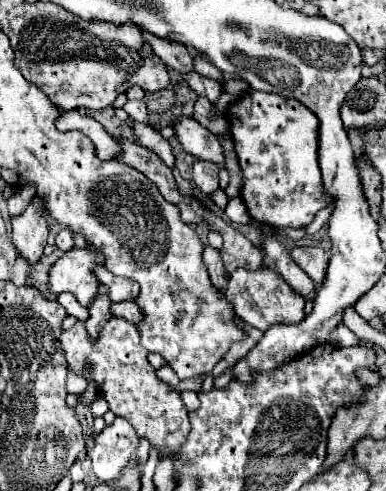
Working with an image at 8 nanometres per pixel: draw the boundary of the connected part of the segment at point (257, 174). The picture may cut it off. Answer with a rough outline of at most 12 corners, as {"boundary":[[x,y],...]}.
{"boundary":[[247,90],[225,112],[249,216],[305,228],[331,204],[315,114]]}

